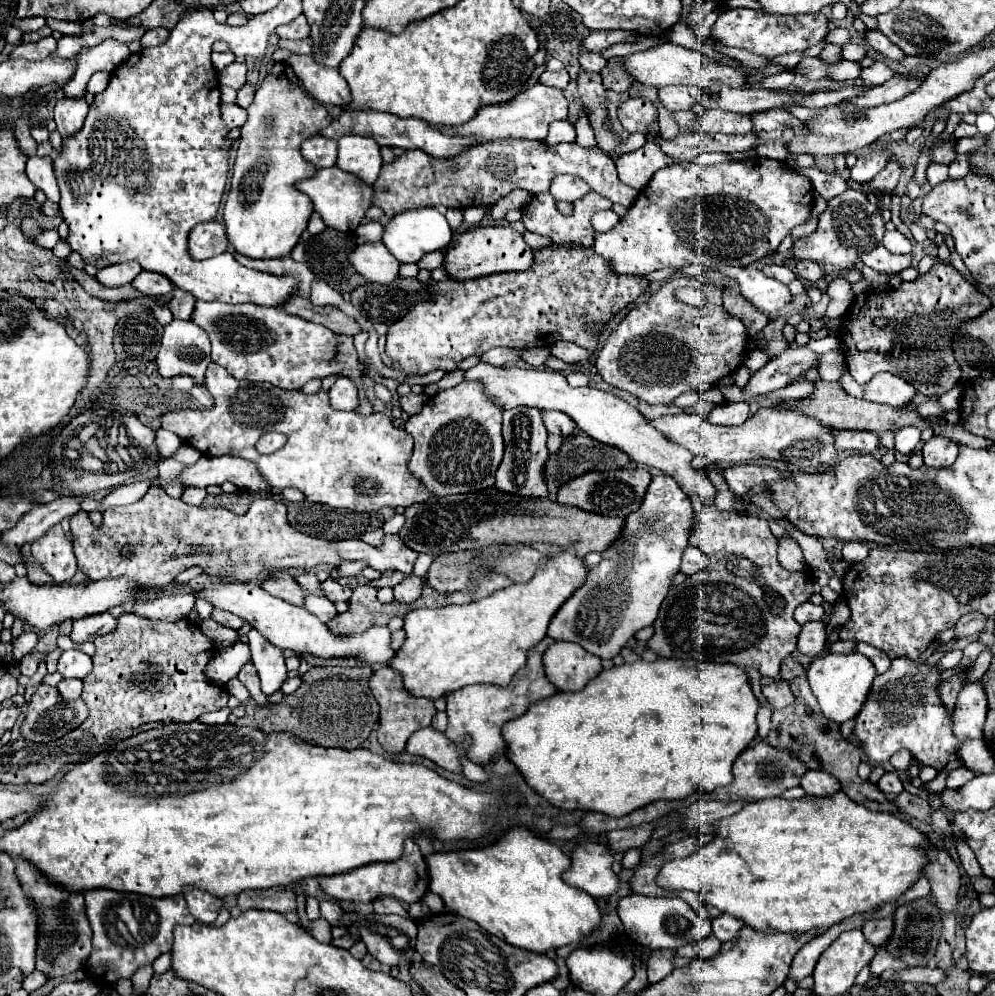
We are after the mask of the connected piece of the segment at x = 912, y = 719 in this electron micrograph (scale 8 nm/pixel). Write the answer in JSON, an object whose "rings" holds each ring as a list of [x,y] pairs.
{"rings":[[[893,659],[887,673],[875,677],[869,697],[855,717],[853,735],[863,745],[871,763],[887,763],[899,749],[911,751],[911,755],[937,771],[941,771],[949,757],[963,745],[953,733],[953,711],[939,699],[939,679],[943,669],[937,663]]]}

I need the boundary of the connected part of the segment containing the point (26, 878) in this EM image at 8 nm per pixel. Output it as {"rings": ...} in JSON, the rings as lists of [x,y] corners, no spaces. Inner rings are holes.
{"rings":[[[15,859],[17,875],[25,893],[35,901],[39,913],[39,945],[37,945],[37,969],[47,975],[47,979],[63,977],[79,971],[91,953],[91,927],[85,915],[85,903],[81,893],[65,891],[51,881],[47,881],[31,863]]]}

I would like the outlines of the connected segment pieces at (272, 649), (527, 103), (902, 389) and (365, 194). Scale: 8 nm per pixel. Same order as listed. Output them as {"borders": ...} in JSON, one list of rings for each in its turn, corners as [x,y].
{"borders":[[[[251,629],[247,637],[251,647],[251,661],[261,679],[261,689],[265,695],[271,695],[277,689],[281,689],[283,681],[287,679],[283,649],[277,649],[277,645],[271,645],[269,641],[265,641],[265,637],[257,633],[257,629]]],[[[535,83],[533,87],[527,87],[523,93],[513,97],[513,101],[505,101],[501,105],[485,105],[477,111],[477,115],[463,123],[463,125],[433,125],[435,129],[451,135],[465,135],[465,137],[475,137],[485,143],[489,141],[505,141],[505,139],[535,139],[543,141],[547,137],[549,125],[553,121],[563,121],[567,119],[569,111],[569,101],[565,99],[561,89],[545,87],[543,83]]],[[[849,371],[843,373],[843,377],[839,379],[839,383],[843,385],[843,389],[857,397],[857,399],[867,399],[873,403],[883,403],[883,405],[891,405],[891,407],[905,407],[907,403],[911,403],[911,399],[915,397],[915,389],[903,381],[901,377],[893,375],[893,373],[877,373],[867,385],[859,385]]],[[[329,167],[329,169],[319,169],[317,177],[305,179],[297,183],[297,187],[309,195],[309,199],[315,205],[315,211],[323,217],[327,227],[333,227],[337,231],[353,231],[359,227],[363,221],[367,209],[371,207],[373,201],[373,187],[367,185],[365,181],[357,179],[353,173],[345,173],[339,167]]]]}

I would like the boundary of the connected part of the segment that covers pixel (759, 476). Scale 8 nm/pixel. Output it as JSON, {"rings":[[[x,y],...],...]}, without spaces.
{"rings":[[[751,463],[729,465],[723,471],[723,477],[725,477],[725,481],[735,497],[745,497],[757,485],[789,479],[787,473],[783,473],[779,469],[773,469],[767,465],[751,465]]]}

